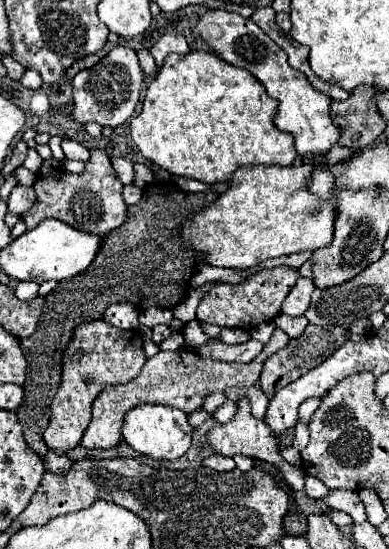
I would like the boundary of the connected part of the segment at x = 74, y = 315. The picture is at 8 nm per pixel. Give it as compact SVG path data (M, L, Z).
M175 183L147 185L143 189L141 203L127 209L125 223L103 239L101 251L91 267L57 283L57 287L45 297L43 315L35 333L21 339L21 349L25 351L29 367L23 385L25 397L17 409L17 419L23 427L25 441L39 457L47 451L43 431L49 423L51 399L61 383L63 351L73 339L75 327L101 319L109 303L133 301L139 311L145 311L149 307L173 309L179 301L183 301L189 291L189 279L195 273L195 261L191 249L181 249L181 225L193 211L201 211L201 207L213 203L217 197L217 191L185 193Z

